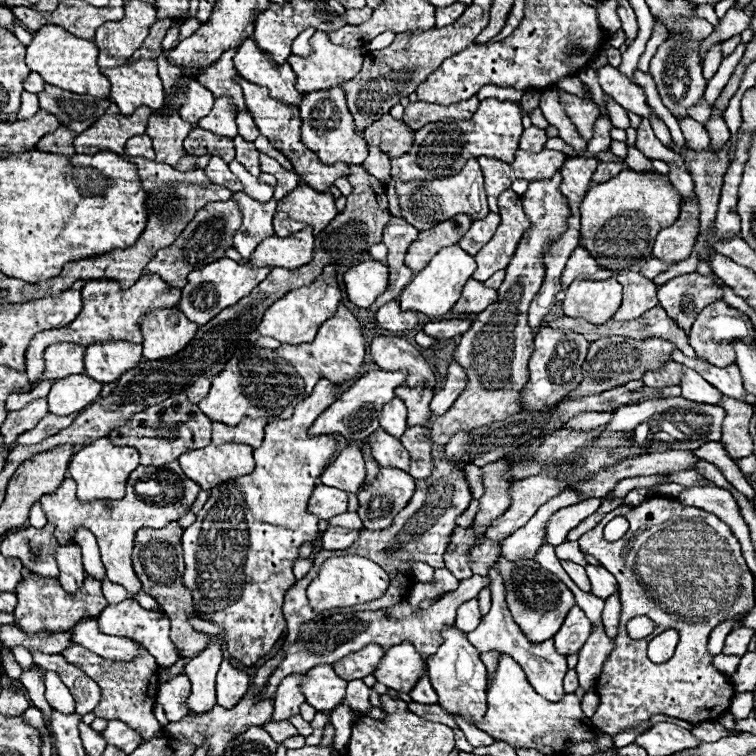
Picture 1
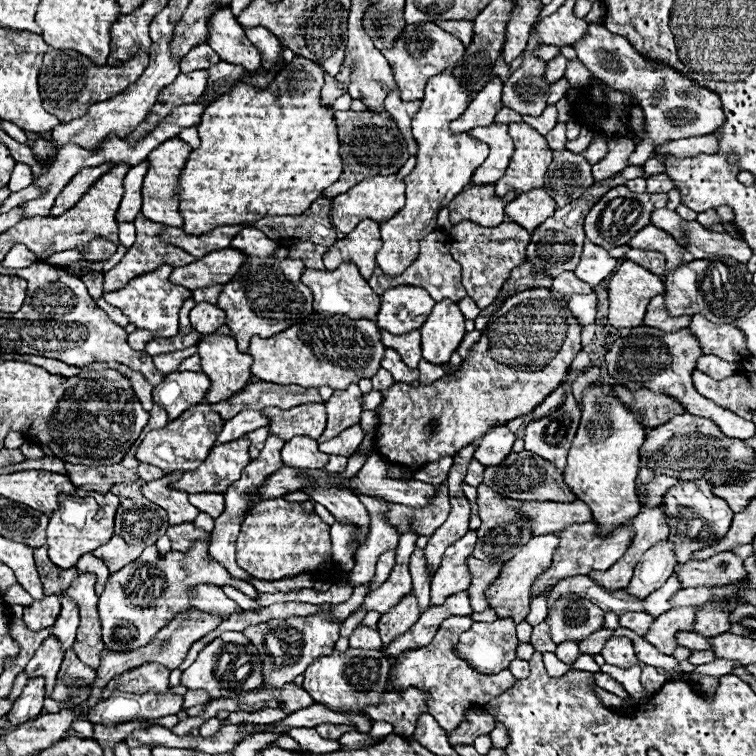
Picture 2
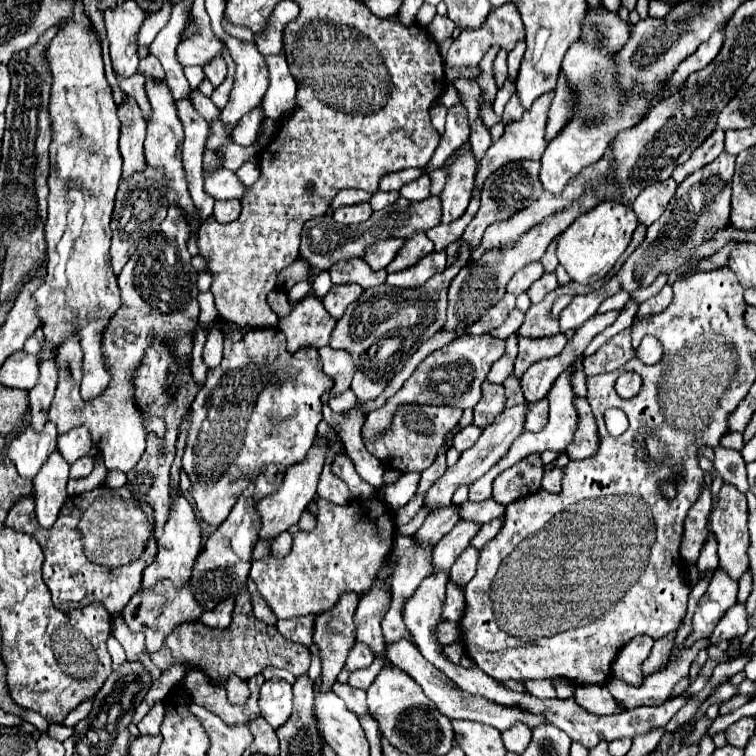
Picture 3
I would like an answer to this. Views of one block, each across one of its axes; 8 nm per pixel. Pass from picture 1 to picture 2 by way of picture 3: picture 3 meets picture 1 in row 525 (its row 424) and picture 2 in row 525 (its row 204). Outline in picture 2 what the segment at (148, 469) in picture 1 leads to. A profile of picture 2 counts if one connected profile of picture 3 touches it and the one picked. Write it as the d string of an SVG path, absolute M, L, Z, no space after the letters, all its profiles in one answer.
M168 474L162 480L154 480L142 486L142 494L158 504L160 508L164 508L168 512L170 518L170 526L176 524L184 524L184 522L194 522L194 518L200 514L200 510L196 510L190 502L188 502L188 494L180 492L180 490L172 490L172 478L180 478L180 474Z

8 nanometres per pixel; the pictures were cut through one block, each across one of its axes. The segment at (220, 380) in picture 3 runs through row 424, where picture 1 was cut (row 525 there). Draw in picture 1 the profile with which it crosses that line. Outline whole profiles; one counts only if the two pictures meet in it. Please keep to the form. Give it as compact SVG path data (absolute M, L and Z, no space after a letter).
M320 380L320 382L314 386L314 392L312 392L304 402L300 402L300 406L296 406L292 418L270 422L270 424L264 428L264 432L266 432L266 434L264 434L264 442L262 442L258 448L254 448L254 460L256 460L254 472L252 472L252 474L246 474L246 476L240 476L240 478L234 478L234 480L228 480L228 482L220 484L218 488L214 488L212 494L210 494L210 498L208 498L208 502L204 504L204 508L200 510L200 514L196 516L196 522L194 522L192 526L184 528L182 546L184 546L186 570L184 570L184 576L182 576L182 584L190 590L190 594L192 594L192 598L194 598L192 604L194 604L194 610L196 610L198 618L210 620L210 622L220 622L220 624L224 626L224 634L218 636L216 640L222 642L222 644L226 646L226 654L228 654L230 658L234 658L236 662L240 662L240 664L244 664L244 666L254 666L264 654L268 654L268 652L272 650L272 646L278 642L278 638L280 638L282 632L286 630L286 620L284 620L284 616L282 616L282 602L284 602L284 594L286 594L286 592L294 586L294 582L296 582L296 578L294 578L294 574L292 574L292 564L294 564L294 560L298 558L298 548L300 548L304 542L314 542L316 536L318 536L318 518L316 518L314 514L308 514L308 512L306 512L306 504L308 504L308 498L312 496L312 490L314 490L316 480L320 478L320 474L324 472L324 468L328 466L328 462L330 462L330 458L332 458L332 454L334 454L334 450L336 450L336 440L334 440L332 436L314 436L314 438L310 438L310 436L308 436L308 426L312 426L312 422L334 402L350 384L352 384L352 380L346 382L346 384L340 384L340 386L334 386L334 384L328 382L328 380Z

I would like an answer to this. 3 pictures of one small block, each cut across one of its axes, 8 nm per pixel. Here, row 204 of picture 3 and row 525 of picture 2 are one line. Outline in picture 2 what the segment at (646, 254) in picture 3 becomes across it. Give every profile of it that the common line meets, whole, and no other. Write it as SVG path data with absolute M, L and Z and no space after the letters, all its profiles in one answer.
M706 478L698 480L682 480L682 484L668 488L664 494L664 512L666 512L666 522L670 528L668 540L674 544L674 552L678 556L678 562L692 560L692 552L708 546L708 542L716 542L716 538L722 538L728 528L734 512L728 508L728 504L718 498L714 490L714 482Z

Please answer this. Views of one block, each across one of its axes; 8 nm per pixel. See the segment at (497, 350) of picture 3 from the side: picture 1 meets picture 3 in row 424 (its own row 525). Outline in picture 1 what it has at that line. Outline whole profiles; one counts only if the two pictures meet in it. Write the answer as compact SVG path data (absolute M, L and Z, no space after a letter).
M382 468L370 484L357 491L358 515L364 528L380 530L392 524L392 518L410 502L414 494L414 478L398 468Z

